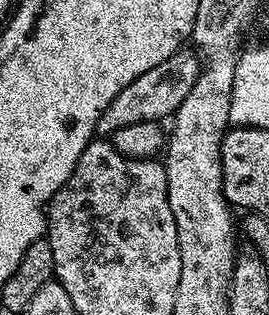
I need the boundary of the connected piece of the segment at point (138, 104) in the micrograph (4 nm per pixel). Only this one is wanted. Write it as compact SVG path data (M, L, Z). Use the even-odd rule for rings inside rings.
M179 49L175 55L168 57L168 61L160 61L156 69L148 69L148 73L140 73L132 85L122 92L100 113L97 134L102 137L113 136L116 129L124 125L132 125L136 121L152 121L158 123L162 119L169 120L178 107L192 93L192 85L198 79L200 59L193 50Z

